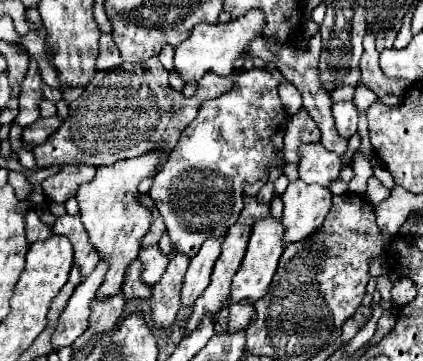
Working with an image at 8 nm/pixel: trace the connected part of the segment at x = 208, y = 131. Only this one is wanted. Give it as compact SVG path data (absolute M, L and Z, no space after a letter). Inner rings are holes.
M266 64L266 68L252 68L238 76L232 90L222 96L208 100L200 106L194 122L184 128L178 144L172 148L166 164L154 176L154 184L150 188L150 198L154 206L164 218L166 230L170 234L170 242L178 252L186 256L196 256L202 242L212 236L224 236L228 228L236 222L236 216L242 208L242 184L262 180L278 160L282 160L282 150L274 148L272 136L286 122L286 110L278 98L276 86L280 84L282 74L274 68L274 64Z

